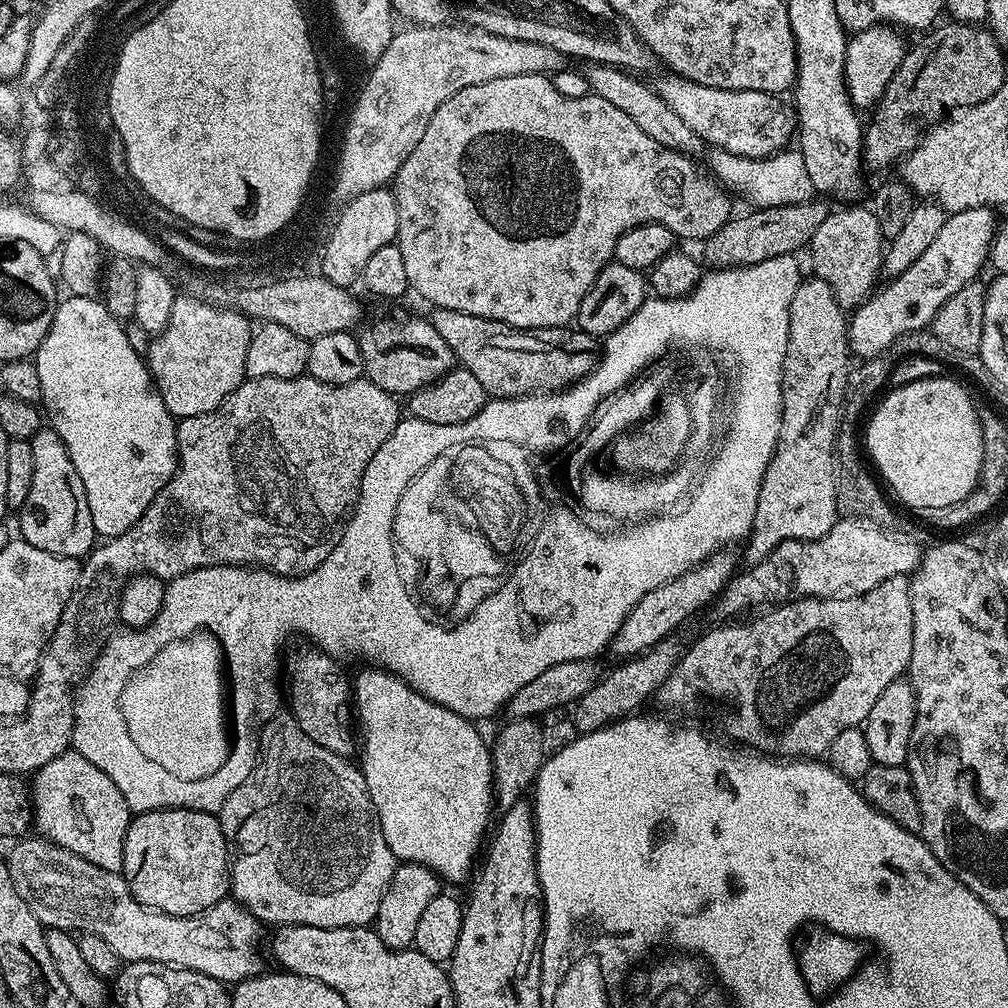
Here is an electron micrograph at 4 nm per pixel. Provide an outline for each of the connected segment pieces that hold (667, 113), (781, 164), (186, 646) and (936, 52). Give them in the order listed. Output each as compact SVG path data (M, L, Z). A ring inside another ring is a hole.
M591 65L589 69L585 71L589 89L596 96L605 98L606 102L613 103L618 110L625 111L650 138L654 139L654 142L684 155L698 156L705 151L704 140L698 138L690 130L690 126L683 122L682 118L678 117L678 114L662 101L662 98L658 97L649 83L644 84L638 81L641 79L612 65Z
M709 147L705 151L704 158L708 160L711 175L723 187L742 192L754 202L755 207L773 208L807 203L815 191L810 174L807 173L806 162L803 161L800 152L794 148L784 149L766 159L752 159L730 154L721 148Z
M208 634L186 636L176 641L176 648L168 648L144 676L136 676L124 692L124 716L128 716L128 728L136 736L136 744L156 756L164 768L180 772L180 776L209 776L214 774L216 764L224 760L224 740L230 736L226 723L226 665L220 644Z
M947 23L933 27L925 35L929 35L925 40L905 51L903 62L871 113L872 125L864 128L865 169L899 165L920 145L925 132L935 128L953 112L986 102L986 98L1005 84L1006 52L987 27Z

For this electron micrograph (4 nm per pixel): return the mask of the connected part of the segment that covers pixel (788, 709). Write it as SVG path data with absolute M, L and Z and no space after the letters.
M895 576L882 582L874 590L859 594L848 594L843 598L805 598L803 600L789 600L787 604L769 607L759 614L753 615L753 620L743 622L728 622L725 628L716 628L705 634L701 640L687 645L680 661L670 670L670 678L662 682L654 695L655 702L664 708L673 708L676 712L692 712L699 700L708 700L714 715L720 719L720 724L733 736L733 741L747 746L761 754L771 754L776 758L820 758L827 753L828 748L847 728L859 728L870 714L874 702L882 695L882 690L890 686L890 682L901 679L907 673L912 643L914 642L914 614L910 610L910 590L908 576Z

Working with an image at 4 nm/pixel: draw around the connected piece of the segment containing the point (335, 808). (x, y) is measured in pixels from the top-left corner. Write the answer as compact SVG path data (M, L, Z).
M278 714L270 722L266 722L266 726L260 731L260 755L256 762L256 767L253 768L251 776L246 778L246 782L242 786L238 786L238 790L234 790L234 794L230 794L230 798L226 798L226 802L221 806L218 813L218 819L225 838L228 839L228 847L230 849L230 892L231 895L244 905L257 920L263 922L265 925L283 926L285 924L301 924L302 926L318 926L319 928L358 928L361 926L368 926L375 921L378 914L378 906L382 902L382 894L386 894L386 890L390 886L390 878L396 872L397 858L390 850L390 846L386 846L386 838L382 834L382 826L380 819L376 813L374 802L370 798L370 790L366 786L366 778L363 772L351 759L334 754L330 750L326 750L326 746L318 746L318 742L314 742L314 738L310 738L310 734L306 734L306 730L302 730L302 726L298 726L298 722L291 714Z

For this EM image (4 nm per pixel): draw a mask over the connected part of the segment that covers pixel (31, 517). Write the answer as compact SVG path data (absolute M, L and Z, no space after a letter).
M41 427L32 436L31 442L34 450L34 482L30 482L30 494L26 494L26 502L18 509L19 535L30 542L30 546L38 546L38 550L46 550L55 556L87 557L97 547L98 537L90 518L90 502L86 502L86 486L82 486L82 478L78 478L78 470L74 470L74 462L70 462L70 454L62 438L58 438L52 427Z

